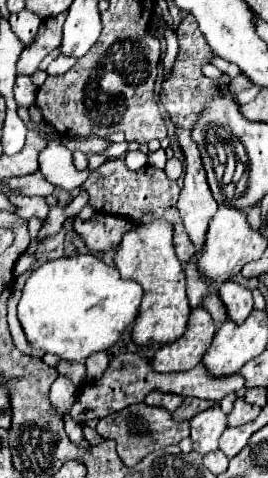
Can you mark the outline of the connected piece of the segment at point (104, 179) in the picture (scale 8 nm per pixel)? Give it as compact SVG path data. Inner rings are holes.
M111 158L99 168L91 170L89 178L83 182L81 190L89 194L89 204L93 206L95 212L105 212L105 214L119 214L123 218L129 218L133 222L151 222L155 218L165 218L175 226L175 250L183 266L193 258L193 244L187 236L187 232L179 218L177 212L177 198L179 198L181 188L177 182L169 180L163 170L157 170L153 166L145 166L137 172L127 170L123 158Z

